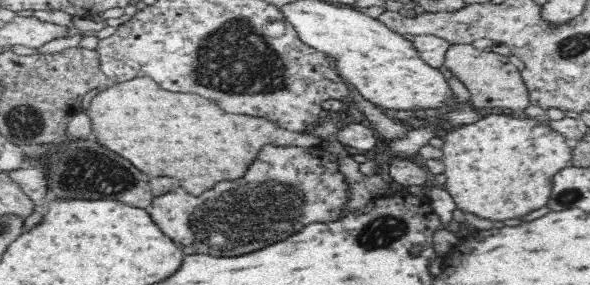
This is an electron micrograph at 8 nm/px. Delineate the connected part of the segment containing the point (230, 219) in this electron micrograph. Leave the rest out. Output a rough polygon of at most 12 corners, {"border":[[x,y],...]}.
{"border":[[266,144],[244,176],[176,188],[174,242],[242,256],[352,211],[339,156]]}

